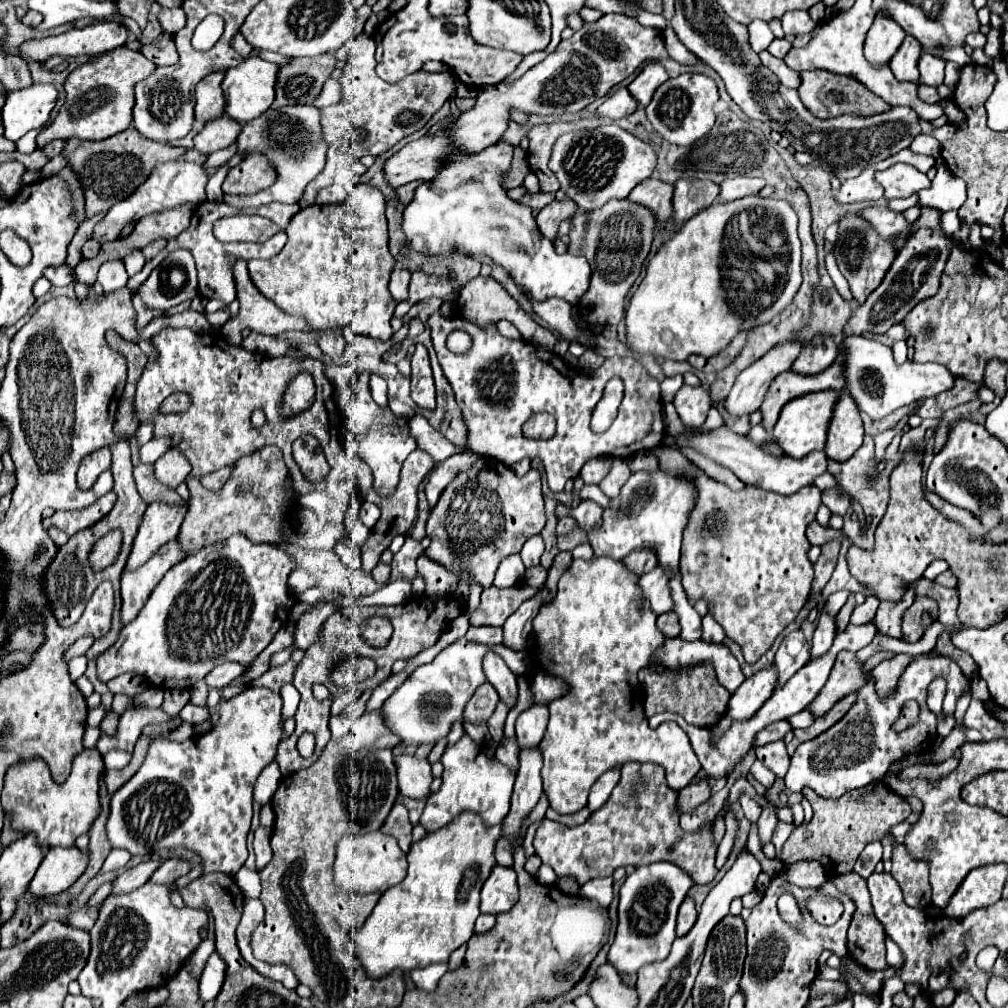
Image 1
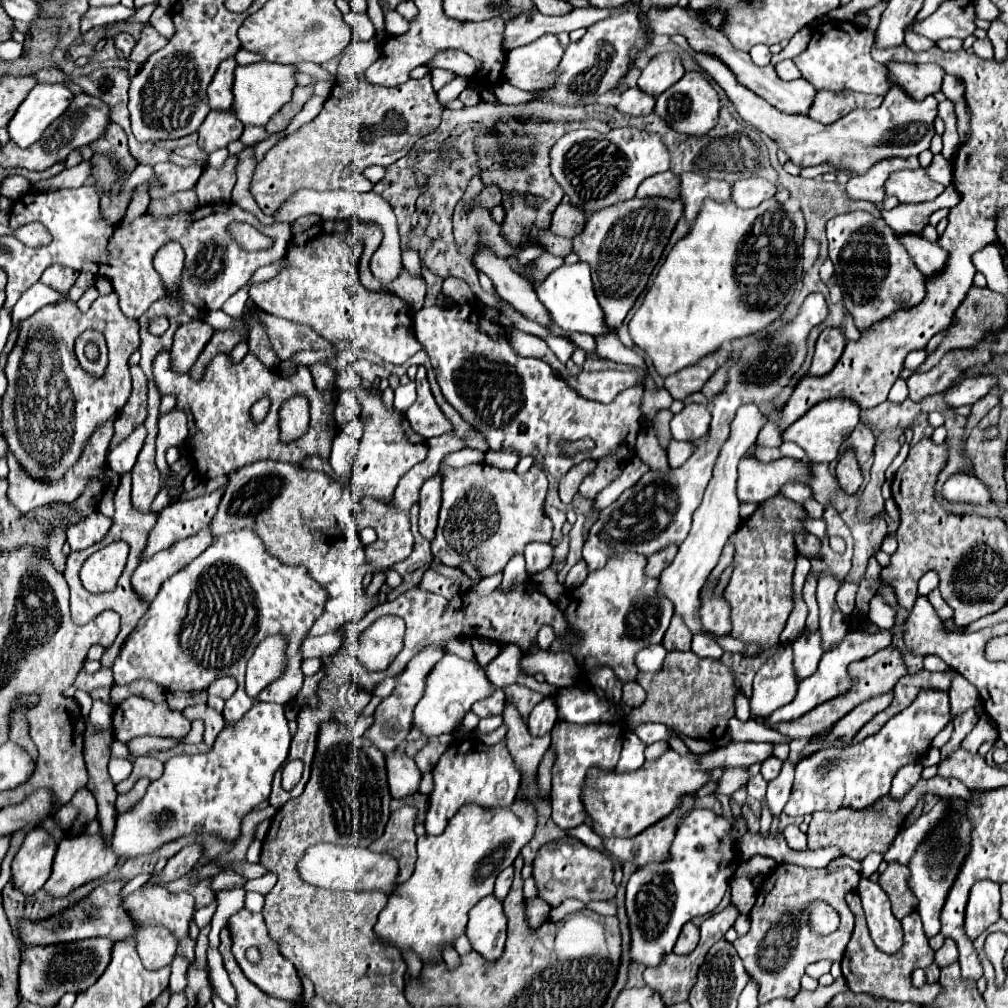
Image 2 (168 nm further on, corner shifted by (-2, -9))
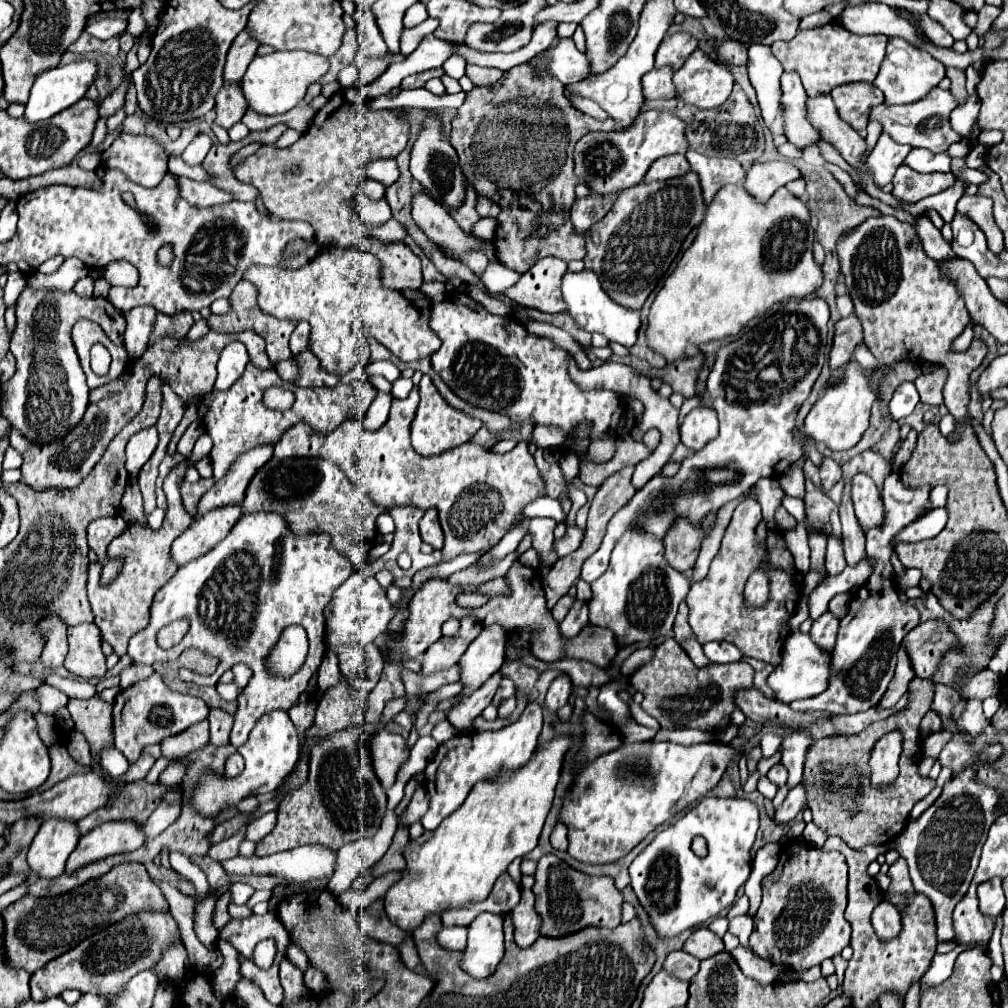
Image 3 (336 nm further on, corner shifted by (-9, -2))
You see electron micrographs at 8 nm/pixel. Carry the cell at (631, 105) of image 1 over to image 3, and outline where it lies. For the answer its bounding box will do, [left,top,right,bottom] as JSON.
[643,67,675,99]

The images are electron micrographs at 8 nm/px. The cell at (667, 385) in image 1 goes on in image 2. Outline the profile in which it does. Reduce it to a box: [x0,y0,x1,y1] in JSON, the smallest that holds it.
[642,388,672,420]

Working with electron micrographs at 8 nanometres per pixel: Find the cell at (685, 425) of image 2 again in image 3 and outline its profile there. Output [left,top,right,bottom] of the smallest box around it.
[681,407,719,451]

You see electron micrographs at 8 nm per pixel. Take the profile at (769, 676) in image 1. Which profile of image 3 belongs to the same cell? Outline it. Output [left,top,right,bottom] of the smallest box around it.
[767,631,831,703]

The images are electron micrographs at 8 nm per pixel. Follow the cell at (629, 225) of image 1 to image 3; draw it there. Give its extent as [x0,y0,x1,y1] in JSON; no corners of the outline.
[585,171,703,311]

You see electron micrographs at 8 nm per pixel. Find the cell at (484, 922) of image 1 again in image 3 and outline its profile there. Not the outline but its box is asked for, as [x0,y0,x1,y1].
[437,927,467,951]

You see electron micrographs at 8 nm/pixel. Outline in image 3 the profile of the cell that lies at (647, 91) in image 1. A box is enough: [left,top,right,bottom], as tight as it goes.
[655,33,697,71]

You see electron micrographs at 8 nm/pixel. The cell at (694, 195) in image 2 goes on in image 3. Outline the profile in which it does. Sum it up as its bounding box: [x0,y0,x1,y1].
[687,151,745,205]

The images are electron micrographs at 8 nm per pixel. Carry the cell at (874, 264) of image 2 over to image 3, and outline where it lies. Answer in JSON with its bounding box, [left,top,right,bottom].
[837,215,987,441]

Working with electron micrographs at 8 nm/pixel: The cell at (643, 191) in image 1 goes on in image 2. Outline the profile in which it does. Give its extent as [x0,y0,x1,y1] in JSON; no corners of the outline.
[636,170,680,198]

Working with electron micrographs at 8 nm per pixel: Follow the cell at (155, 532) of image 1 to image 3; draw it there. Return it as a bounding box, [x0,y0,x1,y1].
[199,445,273,515]

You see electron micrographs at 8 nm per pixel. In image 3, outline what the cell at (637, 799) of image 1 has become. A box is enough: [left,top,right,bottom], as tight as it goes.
[533,855,623,937]

